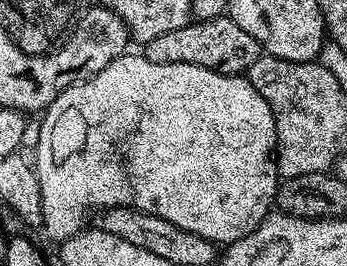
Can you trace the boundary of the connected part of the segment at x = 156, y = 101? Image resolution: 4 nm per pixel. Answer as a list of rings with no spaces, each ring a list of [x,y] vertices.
[[[126,51],[122,57],[103,67],[103,71],[62,91],[44,110],[41,119],[41,130],[37,133],[37,158],[34,156],[31,164],[37,170],[37,196],[41,198],[40,228],[45,229],[46,235],[54,243],[67,241],[86,228],[88,221],[85,220],[89,212],[91,217],[94,211],[131,207],[157,215],[175,227],[183,227],[183,231],[191,231],[191,235],[199,235],[218,247],[224,247],[243,239],[243,235],[251,235],[251,231],[255,231],[255,227],[259,227],[262,219],[269,216],[274,208],[279,184],[277,118],[267,99],[263,99],[263,95],[259,95],[259,91],[255,91],[255,87],[244,76],[216,73],[191,63],[151,63],[143,55],[137,54],[136,57],[133,51]]]

